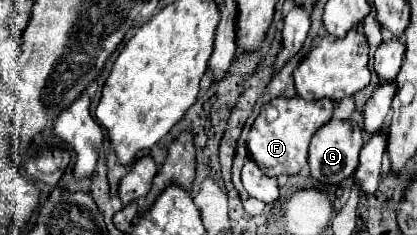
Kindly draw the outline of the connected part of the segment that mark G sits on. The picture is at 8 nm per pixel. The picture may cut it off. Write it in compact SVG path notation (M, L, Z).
M331 118L319 132L315 132L311 146L309 146L309 166L311 166L311 176L319 182L327 184L337 184L343 178L349 178L359 160L359 152L363 148L363 130L353 122L353 120L337 120Z

